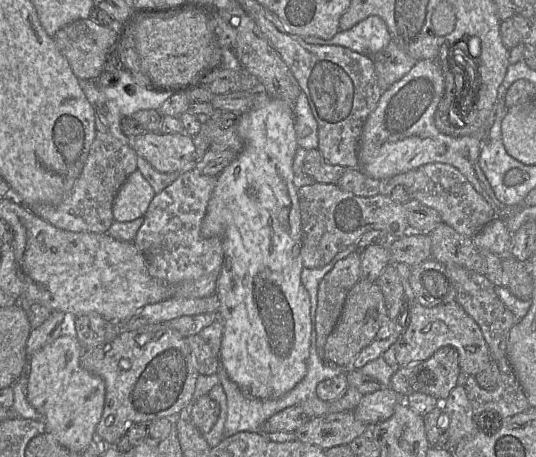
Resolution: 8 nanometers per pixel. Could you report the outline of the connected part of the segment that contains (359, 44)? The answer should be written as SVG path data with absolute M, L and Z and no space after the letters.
M369 16L346 31L339 30L331 39L301 38L309 44L343 46L371 58L392 40L386 23L379 16Z

